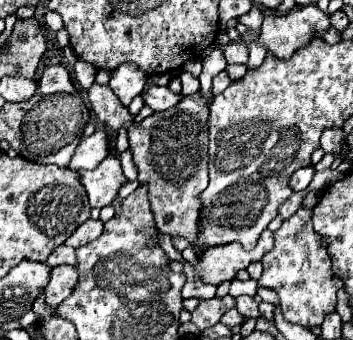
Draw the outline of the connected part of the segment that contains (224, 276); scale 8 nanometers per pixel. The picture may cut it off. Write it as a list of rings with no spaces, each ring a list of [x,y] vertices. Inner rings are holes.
[[[265,230],[259,238],[259,244],[255,250],[245,252],[241,244],[227,244],[227,246],[215,246],[207,248],[199,256],[199,266],[195,268],[197,276],[201,276],[209,284],[221,284],[225,280],[233,280],[235,274],[243,268],[247,268],[251,262],[259,262],[265,252],[273,248],[273,232]]]

